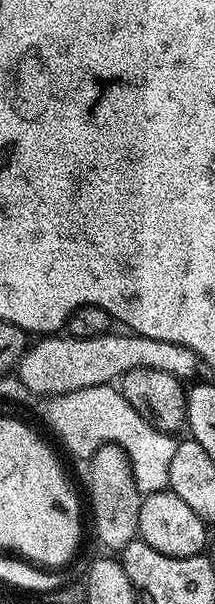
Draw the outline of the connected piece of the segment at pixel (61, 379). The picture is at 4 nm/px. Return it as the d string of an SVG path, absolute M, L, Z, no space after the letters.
M112 331L97 339L77 339L66 335L47 335L30 346L19 359L17 376L25 383L29 391L36 395L44 393L47 399L54 399L69 391L81 391L85 387L111 385L116 379L122 379L129 371L140 367L149 367L153 371L165 371L165 375L173 375L180 379L188 379L195 373L197 358L189 347L181 347L181 343L165 343L165 339L149 339L140 337L130 331Z

